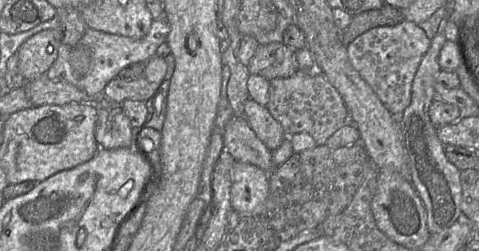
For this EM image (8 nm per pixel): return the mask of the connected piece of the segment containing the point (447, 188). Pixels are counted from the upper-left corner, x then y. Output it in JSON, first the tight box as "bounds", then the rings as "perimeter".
{"bounds":[400,19,462,235],"perimeter":[[[448,19],[441,21],[438,33],[431,40],[431,46],[424,55],[412,83],[411,102],[400,116],[400,125],[409,154],[410,182],[425,206],[427,227],[431,235],[448,229],[462,214],[461,171],[447,158],[445,145],[438,138],[437,128],[429,116],[430,106],[436,99],[436,76],[441,70],[439,55],[448,40],[444,31],[447,21]]]}

